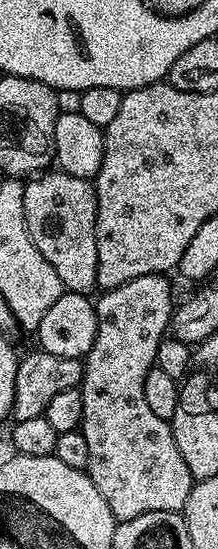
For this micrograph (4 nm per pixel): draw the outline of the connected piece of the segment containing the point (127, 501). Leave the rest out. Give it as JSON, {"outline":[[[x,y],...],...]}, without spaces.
{"outline":[[[165,274],[136,277],[111,291],[102,291],[96,299],[98,328],[96,341],[84,357],[81,433],[88,441],[88,465],[90,480],[100,489],[100,497],[108,505],[118,523],[132,517],[140,517],[153,511],[181,512],[188,501],[189,491],[196,482],[193,473],[184,465],[180,449],[174,440],[173,426],[167,420],[156,417],[148,400],[144,398],[144,377],[156,366],[154,358],[163,339],[167,338],[175,304],[170,304],[170,283]]]}

